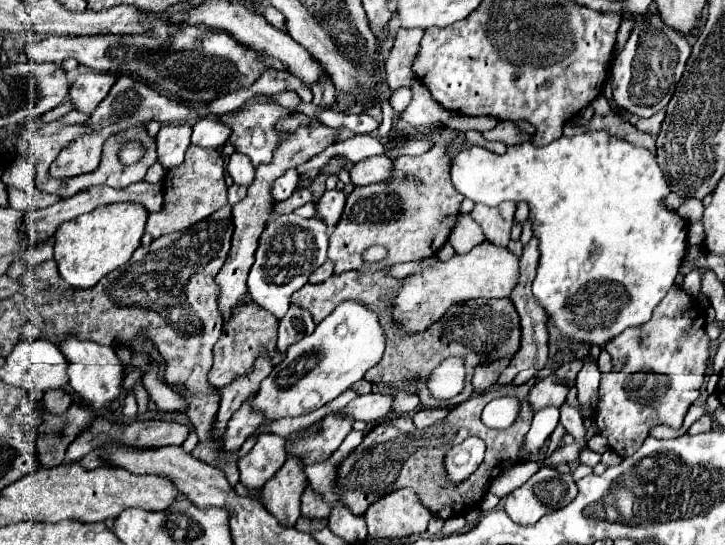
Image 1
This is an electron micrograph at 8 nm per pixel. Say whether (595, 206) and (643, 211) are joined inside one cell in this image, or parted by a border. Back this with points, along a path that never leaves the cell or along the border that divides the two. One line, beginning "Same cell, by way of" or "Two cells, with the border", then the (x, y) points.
Same cell, by way of (620, 202)

